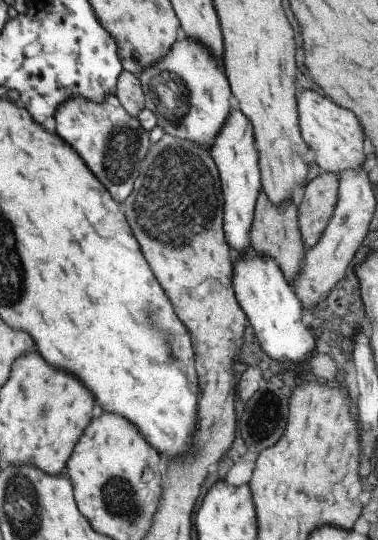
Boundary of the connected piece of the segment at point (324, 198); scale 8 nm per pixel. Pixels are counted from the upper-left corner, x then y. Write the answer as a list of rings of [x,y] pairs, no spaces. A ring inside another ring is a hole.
[[[324,171],[305,187],[304,199],[297,206],[297,220],[306,250],[322,237],[337,202],[338,188],[339,175]]]

